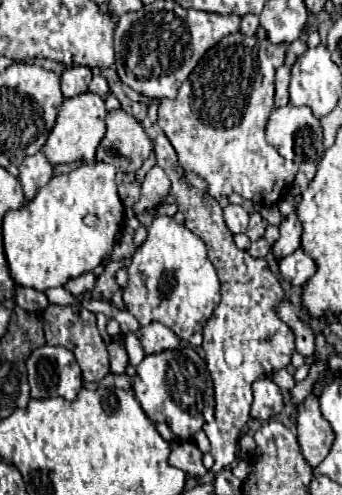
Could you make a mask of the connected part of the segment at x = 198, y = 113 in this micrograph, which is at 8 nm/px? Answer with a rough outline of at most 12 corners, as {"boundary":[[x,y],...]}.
{"boundary":[[230,34],[158,126],[216,200],[274,206],[299,164],[264,138],[286,46]]}

